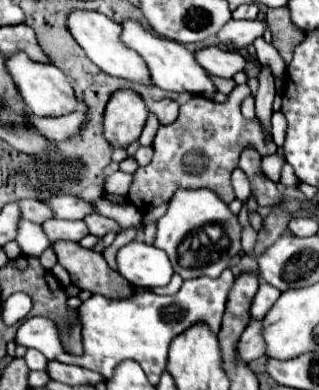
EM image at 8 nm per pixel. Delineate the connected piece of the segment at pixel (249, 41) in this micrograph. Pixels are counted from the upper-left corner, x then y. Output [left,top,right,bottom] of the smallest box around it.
[217,19,269,49]

